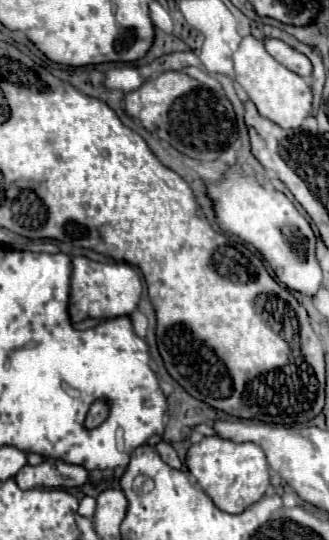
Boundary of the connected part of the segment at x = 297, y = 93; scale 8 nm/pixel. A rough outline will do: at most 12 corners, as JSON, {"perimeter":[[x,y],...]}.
{"perimeter":[[246,36],[236,82],[264,118],[298,128],[312,90]]}

